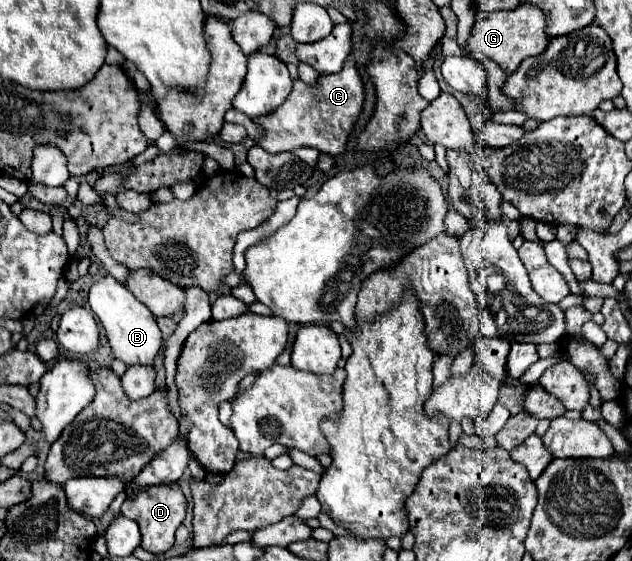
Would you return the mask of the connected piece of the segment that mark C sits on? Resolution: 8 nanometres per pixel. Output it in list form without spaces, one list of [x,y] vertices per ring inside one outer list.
[[[350,56],[340,72],[320,76],[316,88],[310,88],[302,80],[296,80],[290,96],[284,100],[282,106],[278,106],[274,114],[254,118],[252,122],[264,128],[264,134],[256,144],[270,154],[296,150],[302,146],[316,148],[318,152],[332,156],[342,154],[346,148],[348,134],[352,132],[352,126],[362,110],[362,104],[364,104],[364,84],[360,80],[354,58]]]

